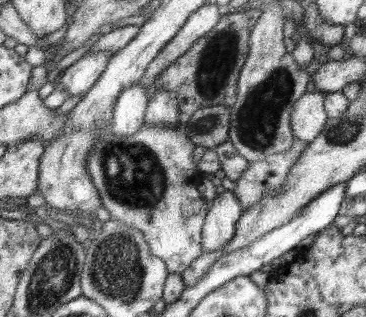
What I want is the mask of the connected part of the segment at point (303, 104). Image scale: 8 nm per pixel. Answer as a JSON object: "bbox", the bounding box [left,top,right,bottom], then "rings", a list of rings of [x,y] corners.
{"bbox":[291,91,331,143],"rings":[[[322,91],[304,94],[294,106],[291,115],[293,136],[312,143],[322,135],[331,119],[325,110],[325,96]]]}

